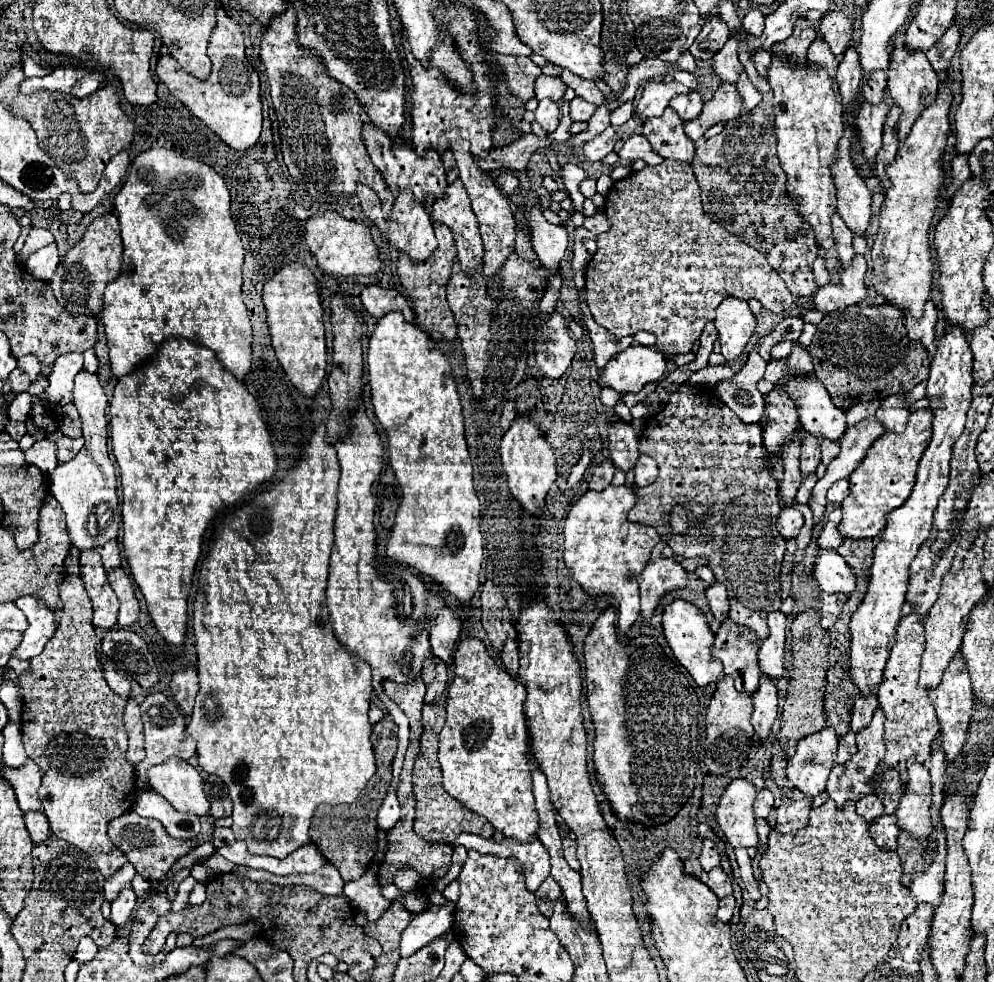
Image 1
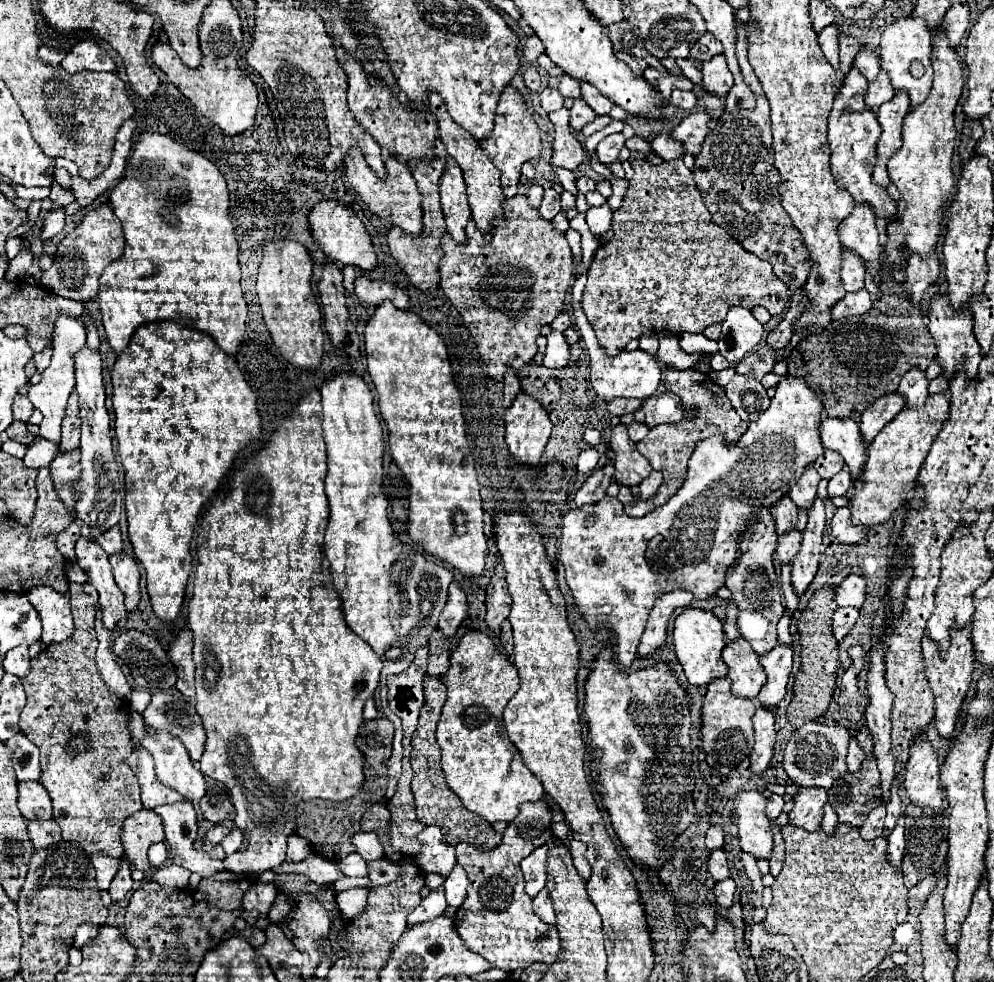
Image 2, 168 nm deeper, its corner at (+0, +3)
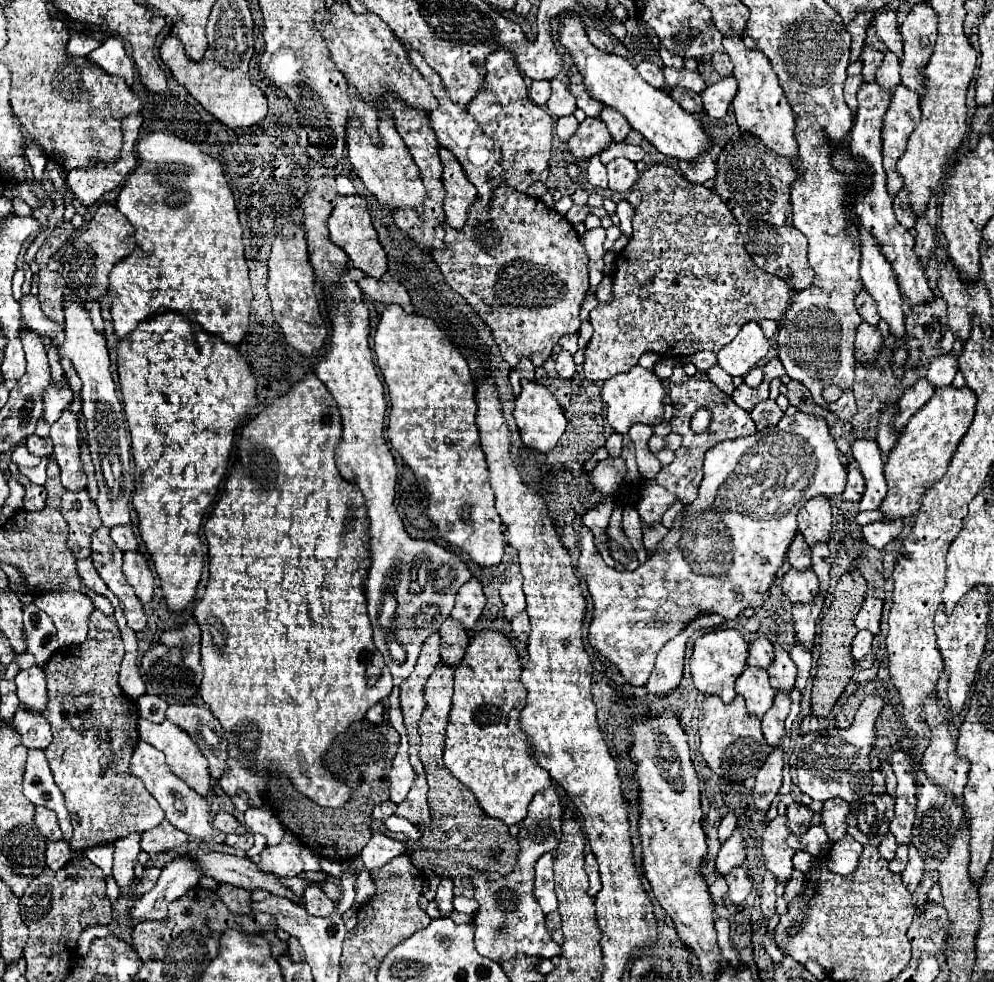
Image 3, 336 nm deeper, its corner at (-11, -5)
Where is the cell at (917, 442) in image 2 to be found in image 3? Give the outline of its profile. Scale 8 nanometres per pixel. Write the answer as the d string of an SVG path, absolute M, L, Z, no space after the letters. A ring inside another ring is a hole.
M945 387L937 389L933 397L911 417L907 427L901 431L895 447L889 451L885 461L885 479L887 479L887 495L881 503L881 513L885 521L905 519L915 515L921 507L921 497L935 479L941 479L951 463L951 455L955 453L959 441L969 429L975 413L975 395L967 387L955 389Z

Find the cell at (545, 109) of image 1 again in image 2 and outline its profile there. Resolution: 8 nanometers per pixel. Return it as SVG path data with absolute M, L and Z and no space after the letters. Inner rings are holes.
M542 89L542 93L540 93L540 105L544 107L544 111L546 113L552 113L552 111L558 111L558 109L562 109L562 105L564 105L564 97L560 95L560 91L556 91L556 89Z

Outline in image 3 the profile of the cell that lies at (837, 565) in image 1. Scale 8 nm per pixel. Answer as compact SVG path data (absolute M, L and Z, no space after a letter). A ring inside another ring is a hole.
M867 597L861 605L861 611L855 617L857 629L869 629L873 635L879 633L879 619L881 619L883 601L877 597Z

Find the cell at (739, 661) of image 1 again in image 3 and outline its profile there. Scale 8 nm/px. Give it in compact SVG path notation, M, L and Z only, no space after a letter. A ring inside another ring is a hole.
M745 667L737 679L737 693L745 697L747 711L763 717L773 703L775 691L769 683L769 673L763 667Z

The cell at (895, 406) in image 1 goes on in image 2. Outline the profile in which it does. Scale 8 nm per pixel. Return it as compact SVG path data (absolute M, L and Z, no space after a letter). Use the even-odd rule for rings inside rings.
M918 367L908 371L898 387L898 393L902 393L906 397L906 407L922 407L922 403L928 397L928 379L926 373L920 371Z

